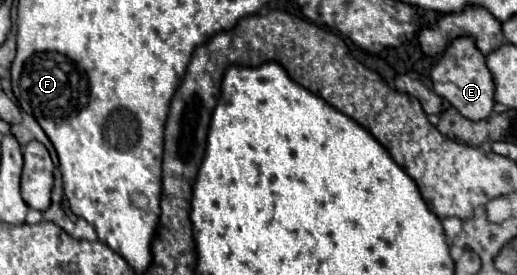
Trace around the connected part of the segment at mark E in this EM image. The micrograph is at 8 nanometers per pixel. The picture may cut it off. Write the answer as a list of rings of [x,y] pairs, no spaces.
[[[460,36],[450,42],[442,60],[432,70],[434,92],[446,98],[464,118],[468,120],[484,120],[492,114],[494,108],[494,80],[486,66],[484,54],[478,50],[476,40],[472,36]]]

